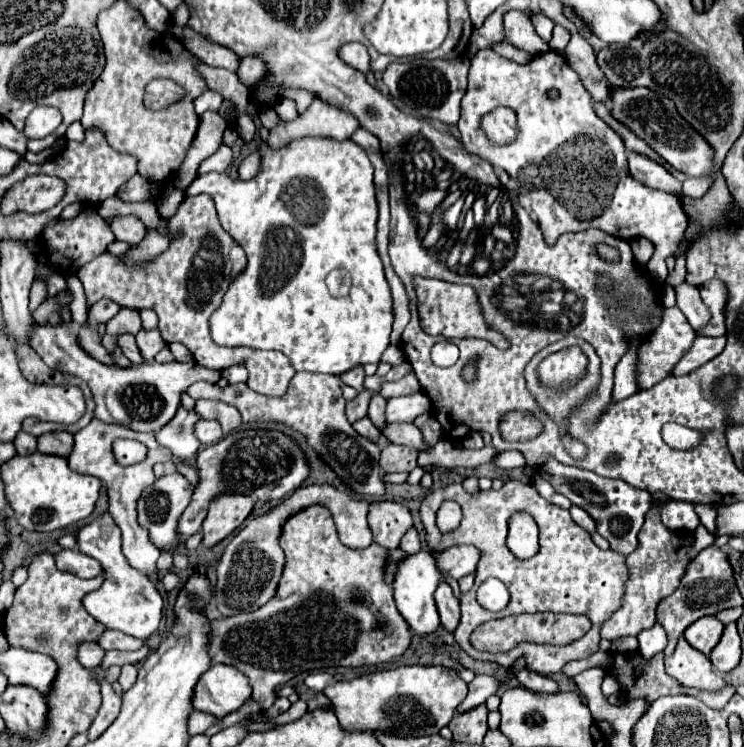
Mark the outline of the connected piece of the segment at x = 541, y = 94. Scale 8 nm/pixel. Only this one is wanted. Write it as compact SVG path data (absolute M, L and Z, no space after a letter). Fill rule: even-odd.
M493 49L477 53L477 57L471 59L469 89L461 103L459 131L469 153L489 161L493 167L505 169L519 181L521 193L531 199L533 213L547 245L553 245L563 233L591 227L603 229L625 241L645 237L655 245L647 269L659 281L667 279L669 271L665 259L675 255L687 229L683 205L677 197L653 191L629 175L621 137L597 117L589 91L585 91L579 75L569 67L563 53L539 53L527 65L503 59ZM549 89L559 91L559 97L549 99ZM495 107L509 107L517 113L517 137L509 145L495 145L481 129L481 119ZM553 151L561 155L561 171L545 163Z

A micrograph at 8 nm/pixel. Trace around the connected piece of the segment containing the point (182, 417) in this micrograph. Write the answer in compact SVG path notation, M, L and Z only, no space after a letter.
M181 405L177 409L175 417L155 433L159 445L169 447L173 451L173 455L179 459L193 457L201 445L193 433L197 421L199 421L199 413L193 409L189 411Z

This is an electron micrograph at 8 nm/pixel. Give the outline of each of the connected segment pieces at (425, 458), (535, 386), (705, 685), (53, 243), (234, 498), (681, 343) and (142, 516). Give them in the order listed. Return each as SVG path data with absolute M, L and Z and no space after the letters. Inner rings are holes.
M439 441L437 445L433 445L431 449L419 453L419 465L421 467L431 467L431 465L439 465L439 467L477 467L491 461L495 455L493 447L483 447L483 449L457 449L453 447L449 441Z
M565 336L563 339L548 345L547 347L543 348L539 353L535 354L529 365L527 365L527 369L525 369L525 379L527 379L527 385L529 385L529 391L537 397L537 403L540 407L548 413L548 415L555 419L563 431L566 426L566 422L569 416L569 412L573 409L574 406L581 404L585 400L589 398L589 395L597 389L600 380L601 380L601 372L600 372L601 361L599 361L599 357L597 357L597 353L595 353L595 349L587 343L587 341L581 341L580 338L574 336ZM577 346L581 347L581 351L585 353L585 357L587 357L587 374L586 376L576 383L573 386L567 387L565 389L550 390L545 387L545 385L541 385L541 381L539 381L539 377L537 377L537 367L539 367L540 362L549 357L551 353L555 353L557 351L561 351L561 349L566 349L567 347Z
M683 637L679 639L673 655L665 657L665 669L671 677L681 681L685 687L697 687L703 691L717 691L727 683L719 673L715 673L707 655L693 649Z
M83 209L75 219L71 221L55 221L49 223L43 231L43 241L45 241L45 249L47 249L47 257L49 259L57 259L57 269L73 269L73 263L79 261L79 267L89 263L91 259L103 255L107 251L107 247L115 241L113 231L109 229L109 223L97 213L97 209Z
M221 493L209 503L209 513L203 521L203 547L213 547L233 533L253 511L253 497L241 493Z
M677 307L665 309L663 311L663 321L657 327L657 331L647 339L647 343L641 343L641 347L637 349L635 377L637 377L639 389L649 389L649 387L657 385L659 381L663 381L667 375L671 375L671 371L679 363L679 359L691 349L693 339L695 339L695 331L687 323L685 315Z
M171 473L171 475L163 475L161 479L157 479L149 489L145 489L145 493L139 499L137 505L137 513L139 513L139 525L145 527L149 531L149 539L159 547L173 547L177 545L181 539L177 539L175 527L177 527L177 517L181 517L181 513L185 511L185 507L189 505L193 495L193 485L181 475L181 473Z

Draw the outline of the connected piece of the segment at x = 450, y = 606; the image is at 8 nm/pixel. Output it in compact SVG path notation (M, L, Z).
M441 581L437 591L435 591L435 601L437 601L437 609L439 609L439 615L441 615L441 625L453 633L459 625L459 617L461 617L461 611L459 611L459 599L453 595L451 587Z

